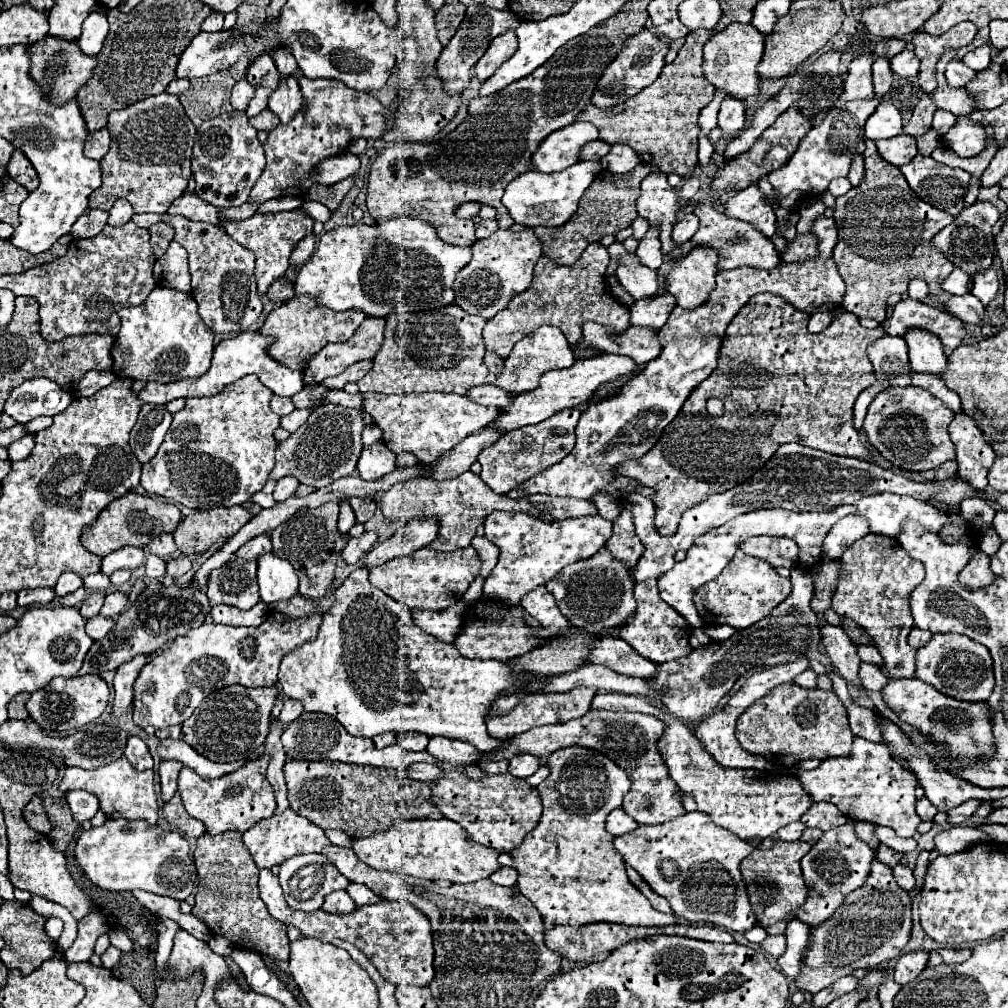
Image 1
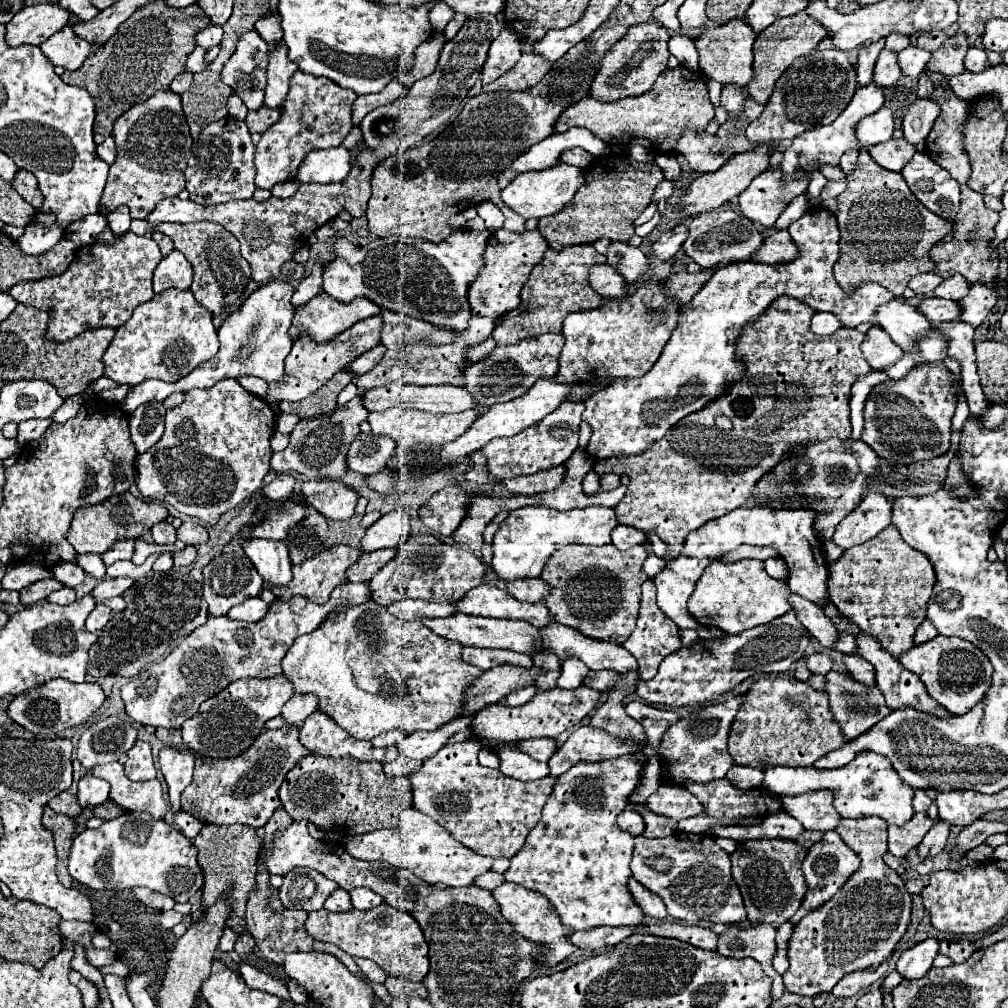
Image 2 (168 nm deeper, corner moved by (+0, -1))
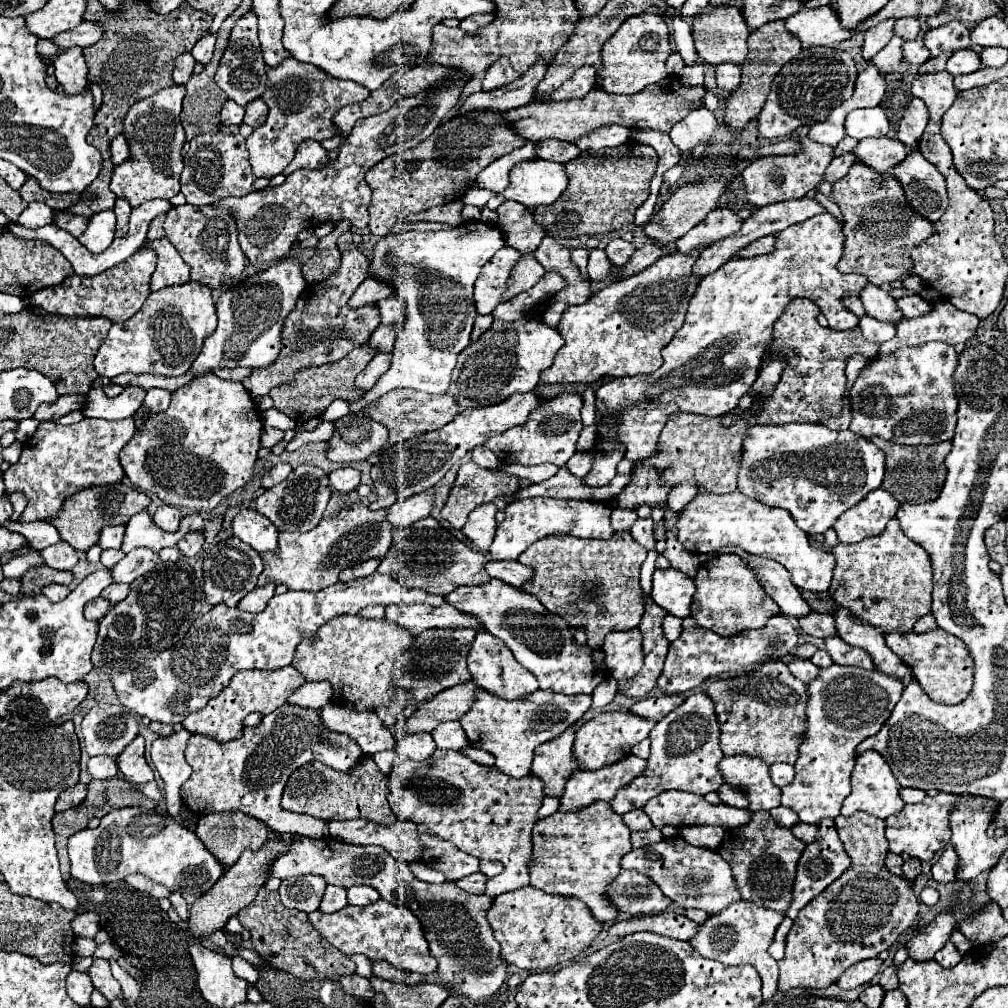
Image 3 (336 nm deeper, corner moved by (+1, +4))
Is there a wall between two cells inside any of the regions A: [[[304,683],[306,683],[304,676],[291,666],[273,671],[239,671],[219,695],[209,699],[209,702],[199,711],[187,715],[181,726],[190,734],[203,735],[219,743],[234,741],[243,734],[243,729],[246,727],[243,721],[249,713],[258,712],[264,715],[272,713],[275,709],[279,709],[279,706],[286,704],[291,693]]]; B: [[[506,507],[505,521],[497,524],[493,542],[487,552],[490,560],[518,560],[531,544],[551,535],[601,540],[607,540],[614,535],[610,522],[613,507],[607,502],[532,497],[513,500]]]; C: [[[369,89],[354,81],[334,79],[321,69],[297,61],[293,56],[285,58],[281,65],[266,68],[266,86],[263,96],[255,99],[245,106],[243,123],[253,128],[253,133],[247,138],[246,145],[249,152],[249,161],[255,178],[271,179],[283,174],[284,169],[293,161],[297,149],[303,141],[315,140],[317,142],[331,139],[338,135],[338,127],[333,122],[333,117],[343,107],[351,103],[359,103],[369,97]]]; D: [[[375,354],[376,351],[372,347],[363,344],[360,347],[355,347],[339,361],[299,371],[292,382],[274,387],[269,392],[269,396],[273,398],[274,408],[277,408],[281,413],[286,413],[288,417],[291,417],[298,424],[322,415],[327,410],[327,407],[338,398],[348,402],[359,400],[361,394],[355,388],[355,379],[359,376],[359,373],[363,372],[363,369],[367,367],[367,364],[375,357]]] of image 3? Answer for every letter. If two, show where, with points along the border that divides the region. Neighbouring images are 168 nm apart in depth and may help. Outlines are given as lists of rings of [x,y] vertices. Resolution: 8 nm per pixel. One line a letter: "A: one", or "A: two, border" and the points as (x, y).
A: one
B: one
C: two, border (262, 98), (268, 107), (267, 116), (264, 122), (253, 130)
D: one

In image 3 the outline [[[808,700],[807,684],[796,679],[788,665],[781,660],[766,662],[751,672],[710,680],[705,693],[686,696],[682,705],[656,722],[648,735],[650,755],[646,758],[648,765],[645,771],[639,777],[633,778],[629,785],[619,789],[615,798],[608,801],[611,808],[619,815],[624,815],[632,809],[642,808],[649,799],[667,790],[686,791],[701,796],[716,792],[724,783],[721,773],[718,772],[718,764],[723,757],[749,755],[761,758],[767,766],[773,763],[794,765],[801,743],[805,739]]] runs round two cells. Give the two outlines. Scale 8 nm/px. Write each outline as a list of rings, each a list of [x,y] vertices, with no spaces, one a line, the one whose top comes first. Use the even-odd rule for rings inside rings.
[[[772,660],[756,670],[731,674],[708,682],[705,693],[713,699],[720,725],[720,748],[724,757],[749,755],[761,758],[767,766],[773,763],[794,765],[798,759],[799,748],[805,739],[806,710],[809,700],[807,684],[796,679],[788,665],[781,660]]]
[[[699,692],[686,696],[682,705],[656,722],[649,732],[650,755],[648,765],[639,775],[617,792],[614,799],[608,801],[611,808],[619,815],[632,809],[642,808],[646,802],[667,790],[686,791],[705,796],[716,792],[721,784],[718,764],[723,752],[720,748],[720,725],[713,699],[706,693]]]

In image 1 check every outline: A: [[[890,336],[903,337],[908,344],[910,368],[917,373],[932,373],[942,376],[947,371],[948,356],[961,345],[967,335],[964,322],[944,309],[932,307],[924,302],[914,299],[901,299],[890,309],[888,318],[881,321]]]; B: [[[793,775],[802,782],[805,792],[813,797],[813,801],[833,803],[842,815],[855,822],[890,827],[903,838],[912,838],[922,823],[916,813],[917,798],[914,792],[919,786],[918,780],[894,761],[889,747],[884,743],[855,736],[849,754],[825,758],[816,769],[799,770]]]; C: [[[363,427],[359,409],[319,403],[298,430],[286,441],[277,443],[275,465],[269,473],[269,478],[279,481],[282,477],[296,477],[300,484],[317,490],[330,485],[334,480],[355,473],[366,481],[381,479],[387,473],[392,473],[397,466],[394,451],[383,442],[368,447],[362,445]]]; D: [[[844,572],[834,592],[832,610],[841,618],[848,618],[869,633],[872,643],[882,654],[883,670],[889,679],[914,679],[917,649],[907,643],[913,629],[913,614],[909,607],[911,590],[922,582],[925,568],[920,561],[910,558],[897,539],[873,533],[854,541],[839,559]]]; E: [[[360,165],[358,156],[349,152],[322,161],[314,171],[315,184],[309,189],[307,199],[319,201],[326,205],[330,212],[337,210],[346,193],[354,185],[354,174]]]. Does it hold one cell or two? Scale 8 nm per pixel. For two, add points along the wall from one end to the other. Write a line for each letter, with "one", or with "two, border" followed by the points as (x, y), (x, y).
A: two, border (902, 336), (912, 328), (932, 332), (941, 342), (947, 356)
B: one
C: two, border (364, 446), (357, 458), (356, 472)
D: one
E: two, border (353, 175), (350, 174), (329, 185), (315, 184)

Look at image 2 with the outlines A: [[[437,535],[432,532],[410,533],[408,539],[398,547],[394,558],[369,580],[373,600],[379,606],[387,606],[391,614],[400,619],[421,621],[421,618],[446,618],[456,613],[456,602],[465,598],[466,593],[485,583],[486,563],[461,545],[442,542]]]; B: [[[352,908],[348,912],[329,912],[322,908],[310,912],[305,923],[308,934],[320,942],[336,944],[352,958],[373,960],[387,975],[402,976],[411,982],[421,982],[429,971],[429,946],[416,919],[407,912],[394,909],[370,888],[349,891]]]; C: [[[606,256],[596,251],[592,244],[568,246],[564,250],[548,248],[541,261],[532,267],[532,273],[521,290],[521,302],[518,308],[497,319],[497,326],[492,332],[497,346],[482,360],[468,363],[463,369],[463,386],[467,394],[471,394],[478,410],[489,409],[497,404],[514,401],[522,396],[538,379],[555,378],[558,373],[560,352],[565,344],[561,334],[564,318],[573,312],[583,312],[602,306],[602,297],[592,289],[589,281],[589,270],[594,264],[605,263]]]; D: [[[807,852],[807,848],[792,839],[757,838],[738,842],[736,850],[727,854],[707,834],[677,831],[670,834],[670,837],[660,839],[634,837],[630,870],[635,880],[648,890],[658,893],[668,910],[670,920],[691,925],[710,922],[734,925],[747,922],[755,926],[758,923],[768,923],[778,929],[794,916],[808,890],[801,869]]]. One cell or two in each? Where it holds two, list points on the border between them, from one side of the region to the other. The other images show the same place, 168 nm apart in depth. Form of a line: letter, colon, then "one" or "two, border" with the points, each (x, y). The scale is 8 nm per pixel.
A: two, border (454, 605), (449, 602), (435, 602), (421, 598), (405, 597), (393, 600), (387, 606)
B: two, border (383, 902), (367, 909), (352, 907)
C: two, border (560, 333), (546, 332), (520, 339), (512, 344), (497, 345)
D: two, border (729, 854), (731, 878), (741, 895), (747, 921)

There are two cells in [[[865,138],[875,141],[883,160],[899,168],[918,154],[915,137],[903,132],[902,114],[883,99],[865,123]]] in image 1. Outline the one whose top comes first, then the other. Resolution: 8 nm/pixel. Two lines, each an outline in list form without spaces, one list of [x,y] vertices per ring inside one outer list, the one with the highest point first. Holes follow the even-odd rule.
[[[879,100],[879,105],[865,123],[865,138],[871,141],[890,139],[903,132],[902,114],[895,105]]]
[[[902,132],[902,134],[896,137],[881,139],[875,143],[878,153],[880,153],[883,160],[900,168],[900,166],[906,165],[906,163],[914,160],[914,157],[918,154],[916,148],[917,142],[914,138]]]

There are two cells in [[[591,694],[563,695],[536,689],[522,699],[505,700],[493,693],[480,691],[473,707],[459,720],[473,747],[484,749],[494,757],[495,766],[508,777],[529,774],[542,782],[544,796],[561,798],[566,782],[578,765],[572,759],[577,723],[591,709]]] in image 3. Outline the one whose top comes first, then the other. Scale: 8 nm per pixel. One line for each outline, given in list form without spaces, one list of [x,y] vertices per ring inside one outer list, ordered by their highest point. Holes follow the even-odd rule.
[[[536,689],[522,699],[505,700],[493,693],[480,691],[473,707],[459,720],[473,747],[484,749],[494,757],[495,766],[508,777],[523,778],[532,774],[536,747],[564,733],[591,709],[591,694],[563,695]]]
[[[573,724],[550,741],[534,750],[533,776],[542,782],[544,796],[561,798],[566,782],[578,765],[572,759],[572,747],[578,725]]]

